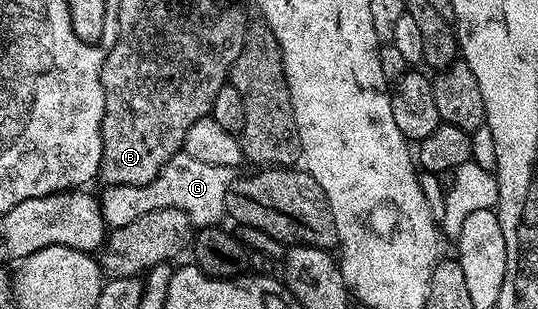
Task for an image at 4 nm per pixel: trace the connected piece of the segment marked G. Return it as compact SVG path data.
M185 151L177 153L152 179L143 185L111 185L100 193L102 217L110 229L128 227L132 219L148 215L157 209L179 209L188 215L191 226L205 227L218 225L221 217L227 216L226 196L228 187L233 183L236 170L232 167L216 167L212 163L200 163Z

